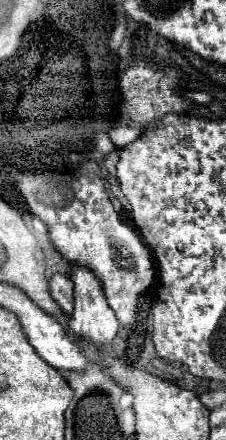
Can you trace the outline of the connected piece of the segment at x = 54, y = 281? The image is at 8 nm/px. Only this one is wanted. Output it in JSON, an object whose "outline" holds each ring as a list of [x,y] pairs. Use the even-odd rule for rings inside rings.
{"outline":[[[56,273],[56,275],[50,279],[50,295],[52,295],[52,299],[60,305],[60,309],[62,309],[64,315],[70,315],[72,309],[74,309],[72,289],[74,289],[74,283],[72,283],[70,277],[66,277],[66,275]]]}

